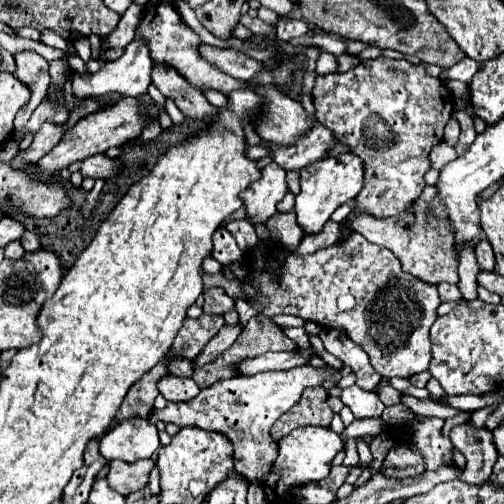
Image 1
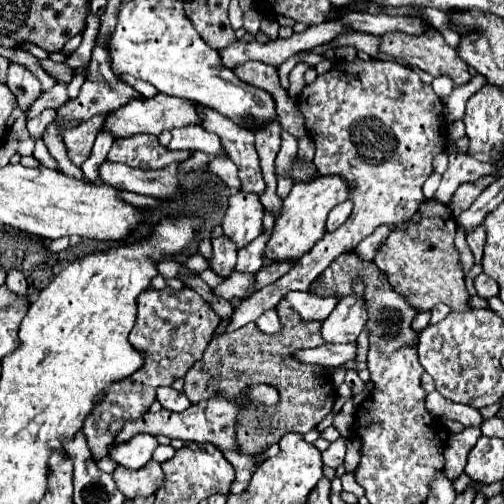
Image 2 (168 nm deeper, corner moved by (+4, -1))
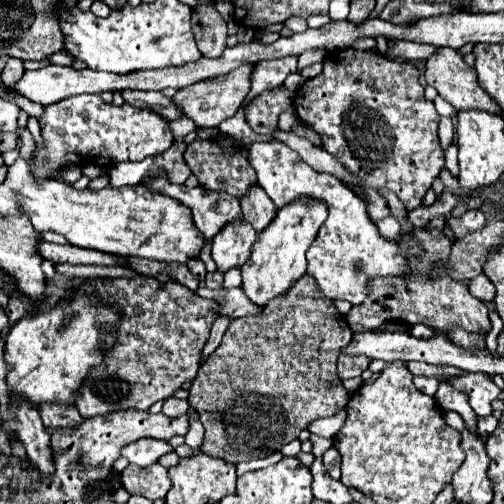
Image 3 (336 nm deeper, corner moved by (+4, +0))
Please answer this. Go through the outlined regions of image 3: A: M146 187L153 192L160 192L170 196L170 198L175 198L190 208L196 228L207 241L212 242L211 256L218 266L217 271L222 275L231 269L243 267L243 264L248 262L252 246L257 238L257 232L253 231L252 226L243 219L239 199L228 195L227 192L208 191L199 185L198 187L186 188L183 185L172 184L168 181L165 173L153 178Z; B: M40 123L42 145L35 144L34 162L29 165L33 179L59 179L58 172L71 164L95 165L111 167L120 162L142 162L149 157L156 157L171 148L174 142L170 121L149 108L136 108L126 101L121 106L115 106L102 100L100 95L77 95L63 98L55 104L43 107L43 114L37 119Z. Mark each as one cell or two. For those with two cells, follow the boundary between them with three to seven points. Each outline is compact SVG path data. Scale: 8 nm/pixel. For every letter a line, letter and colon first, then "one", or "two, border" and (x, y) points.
A: two, border (242, 219), (226, 225), (211, 241)
B: one

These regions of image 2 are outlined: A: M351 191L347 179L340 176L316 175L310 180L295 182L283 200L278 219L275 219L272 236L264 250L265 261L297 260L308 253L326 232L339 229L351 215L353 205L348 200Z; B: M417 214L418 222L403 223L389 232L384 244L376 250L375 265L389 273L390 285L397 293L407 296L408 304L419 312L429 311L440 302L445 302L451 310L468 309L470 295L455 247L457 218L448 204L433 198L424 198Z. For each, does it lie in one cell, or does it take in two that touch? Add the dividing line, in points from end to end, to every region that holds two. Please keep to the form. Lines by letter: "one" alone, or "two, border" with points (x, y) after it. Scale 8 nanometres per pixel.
A: two, border (347, 200), (336, 204), (329, 211), (326, 218), (327, 231)
B: one

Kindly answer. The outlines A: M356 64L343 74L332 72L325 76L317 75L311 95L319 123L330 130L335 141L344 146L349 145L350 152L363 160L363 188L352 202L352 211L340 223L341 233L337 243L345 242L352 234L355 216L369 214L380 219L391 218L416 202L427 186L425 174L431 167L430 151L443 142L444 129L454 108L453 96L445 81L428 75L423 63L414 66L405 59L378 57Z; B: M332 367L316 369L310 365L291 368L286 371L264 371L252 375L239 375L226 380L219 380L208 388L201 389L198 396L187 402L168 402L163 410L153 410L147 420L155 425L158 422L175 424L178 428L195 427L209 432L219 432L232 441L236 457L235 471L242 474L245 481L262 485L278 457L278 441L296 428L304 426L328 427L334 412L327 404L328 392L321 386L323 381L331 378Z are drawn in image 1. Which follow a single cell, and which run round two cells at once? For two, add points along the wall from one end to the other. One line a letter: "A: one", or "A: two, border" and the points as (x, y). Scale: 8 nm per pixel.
A: one
B: two, border (320, 385), (306, 387), (296, 402), (269, 428), (269, 435), (277, 443)

